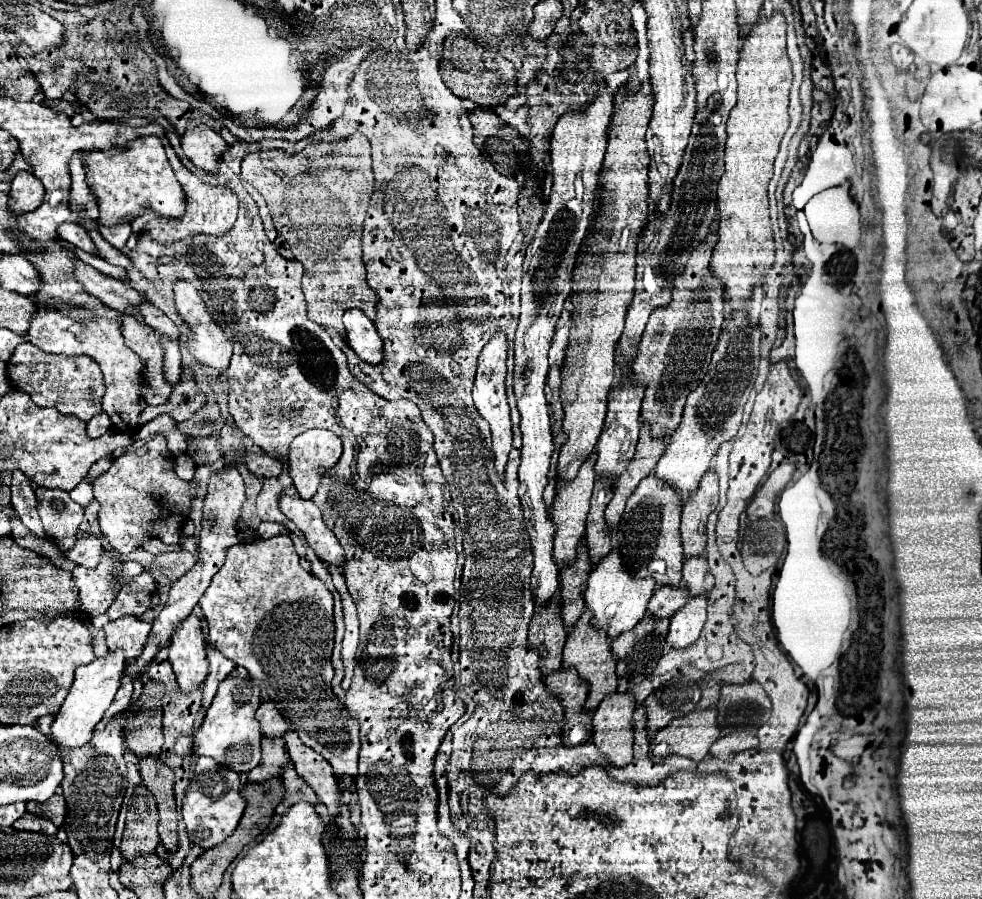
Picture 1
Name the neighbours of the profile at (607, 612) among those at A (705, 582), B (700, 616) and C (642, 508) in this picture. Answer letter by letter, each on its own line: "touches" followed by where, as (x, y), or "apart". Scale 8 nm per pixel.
A: apart
B: apart
C: touches (626, 566)

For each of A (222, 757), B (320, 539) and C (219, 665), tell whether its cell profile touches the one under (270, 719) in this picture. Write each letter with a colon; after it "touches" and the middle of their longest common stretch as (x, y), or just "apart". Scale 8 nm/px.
A: touches (258, 720)
B: apart
C: apart

